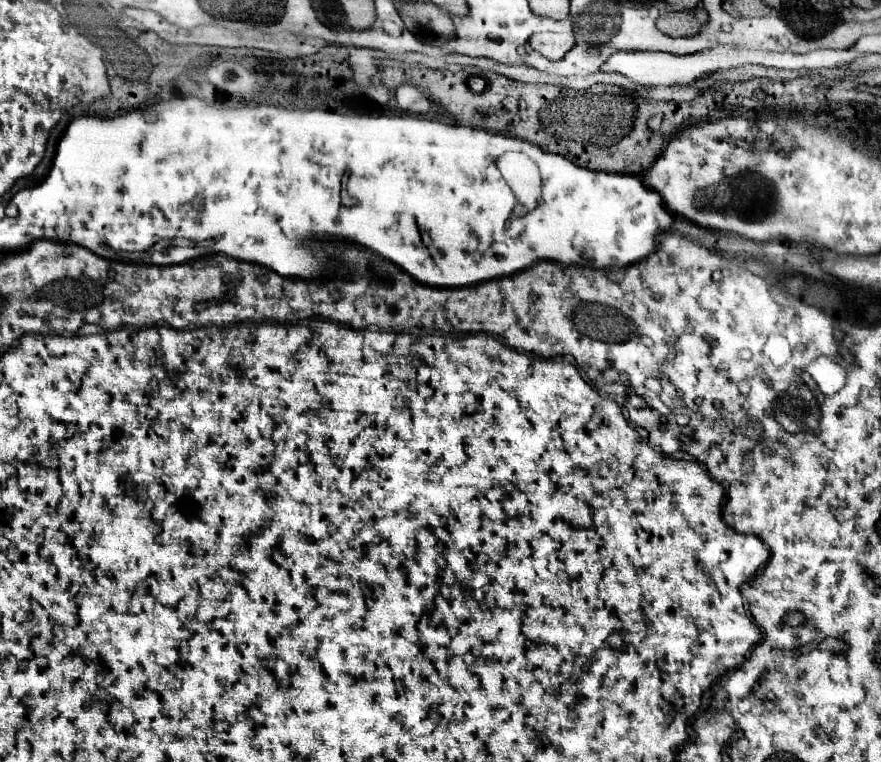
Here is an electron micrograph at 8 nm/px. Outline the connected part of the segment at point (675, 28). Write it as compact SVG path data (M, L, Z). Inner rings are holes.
M697 6L695 10L685 10L685 12L669 12L661 14L657 20L657 28L673 38L681 36L695 36L705 24L707 24L707 12Z

